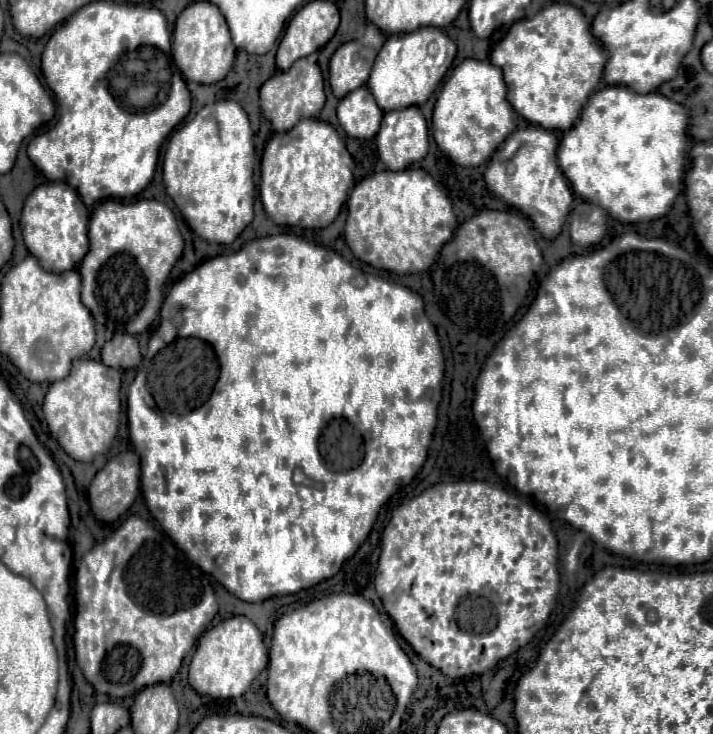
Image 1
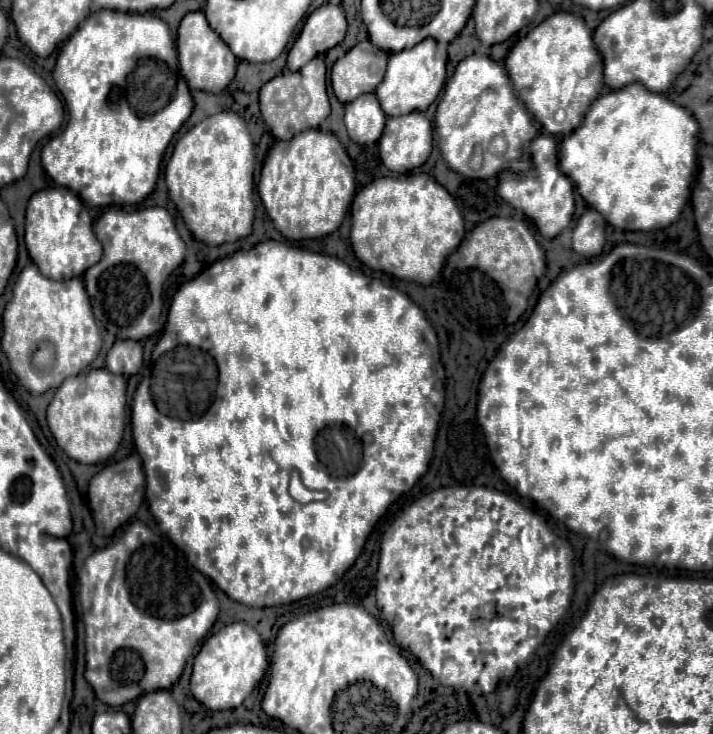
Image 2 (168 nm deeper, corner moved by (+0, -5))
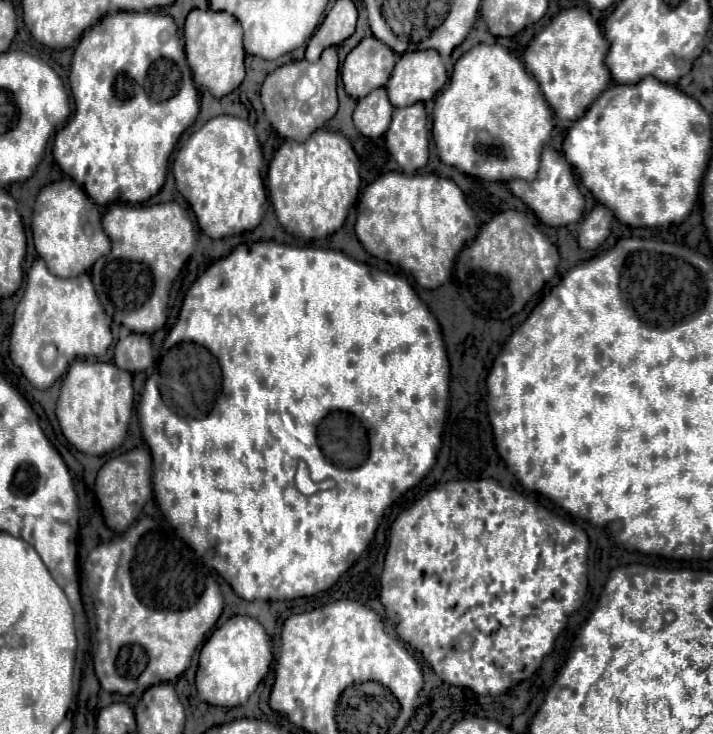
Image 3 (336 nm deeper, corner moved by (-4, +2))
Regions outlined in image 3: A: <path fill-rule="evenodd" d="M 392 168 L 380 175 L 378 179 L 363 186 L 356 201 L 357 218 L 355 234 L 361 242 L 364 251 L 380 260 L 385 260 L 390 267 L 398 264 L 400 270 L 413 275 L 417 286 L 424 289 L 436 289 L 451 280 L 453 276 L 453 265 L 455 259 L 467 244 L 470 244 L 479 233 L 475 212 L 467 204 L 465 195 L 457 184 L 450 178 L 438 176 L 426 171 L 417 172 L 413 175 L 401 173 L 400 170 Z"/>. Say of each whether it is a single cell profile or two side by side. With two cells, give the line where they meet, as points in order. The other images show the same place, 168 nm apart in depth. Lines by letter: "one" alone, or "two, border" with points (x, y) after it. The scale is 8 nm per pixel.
A: one

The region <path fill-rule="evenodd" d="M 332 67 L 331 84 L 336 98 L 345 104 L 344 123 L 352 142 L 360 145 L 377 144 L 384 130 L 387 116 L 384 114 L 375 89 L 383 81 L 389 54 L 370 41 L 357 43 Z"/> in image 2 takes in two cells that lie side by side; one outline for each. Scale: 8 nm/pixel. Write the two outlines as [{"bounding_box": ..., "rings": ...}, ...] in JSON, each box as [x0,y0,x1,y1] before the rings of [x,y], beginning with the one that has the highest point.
[{"bounding_box":[332,41,389,104],"rings":[[[370,41],[357,44],[332,67],[332,89],[342,104],[375,92],[387,69],[389,54],[386,51]]]},{"bounding_box":[344,92,384,145],"rings":[[[375,92],[360,95],[345,104],[344,123],[352,142],[360,145],[377,144],[384,130],[384,114]]]}]

